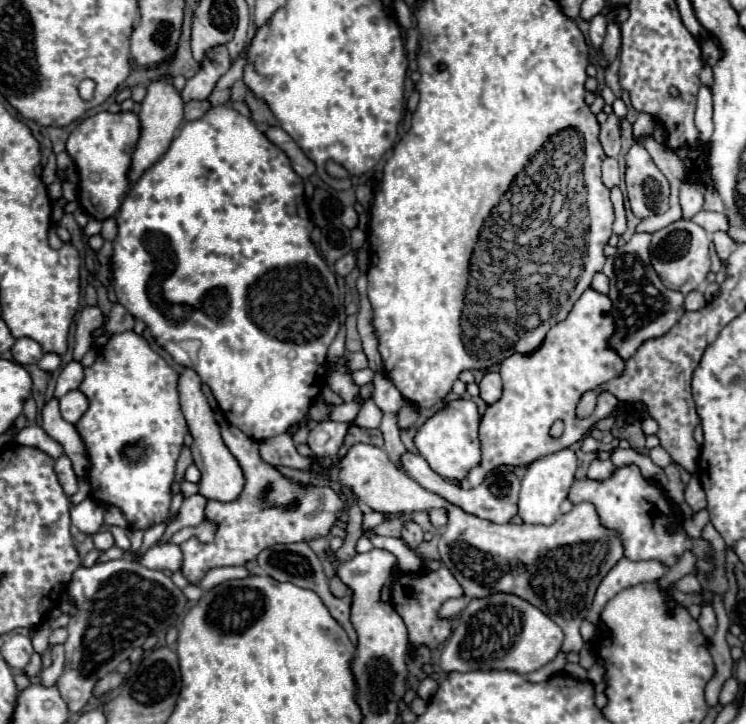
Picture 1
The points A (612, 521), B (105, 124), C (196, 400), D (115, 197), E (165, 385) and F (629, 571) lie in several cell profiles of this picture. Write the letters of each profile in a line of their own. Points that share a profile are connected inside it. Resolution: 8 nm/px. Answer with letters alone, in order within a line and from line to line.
A
B D
C
E
F

